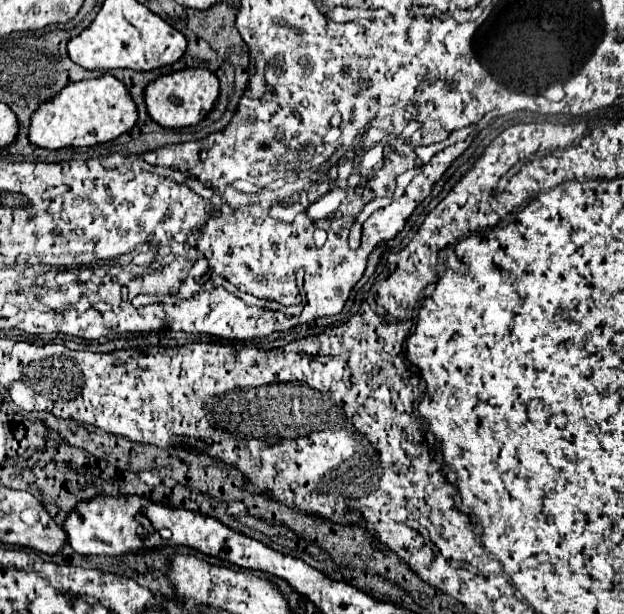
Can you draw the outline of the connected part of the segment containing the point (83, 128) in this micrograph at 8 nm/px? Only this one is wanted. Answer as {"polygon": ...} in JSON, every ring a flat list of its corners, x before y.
{"polygon":[[102,75,98,79,84,79,66,85,56,97,40,103,38,109,32,113,28,139,32,145,42,149,90,147,116,139,118,135,130,131,136,119,136,105,126,87,116,77]]}

